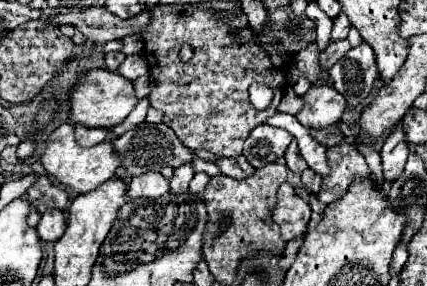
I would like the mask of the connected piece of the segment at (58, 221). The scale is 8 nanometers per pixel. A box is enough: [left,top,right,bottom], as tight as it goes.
[36,208,66,242]

